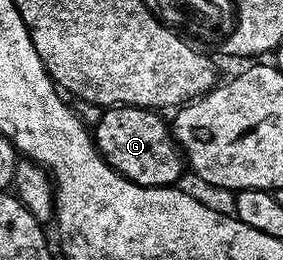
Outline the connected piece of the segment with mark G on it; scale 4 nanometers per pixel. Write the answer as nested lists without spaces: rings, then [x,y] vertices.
[[[112,106],[110,108],[104,109],[103,115],[100,118],[100,122],[93,126],[93,137],[95,140],[95,146],[99,150],[99,154],[103,159],[108,162],[115,171],[118,172],[121,176],[125,176],[129,181],[136,182],[142,186],[169,186],[174,187],[175,182],[179,177],[182,176],[183,172],[185,173],[185,159],[183,154],[179,149],[178,143],[175,142],[175,138],[172,134],[172,127],[169,125],[168,119],[164,117],[162,113],[146,110],[140,106]]]

